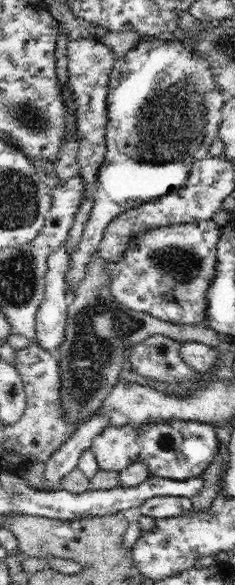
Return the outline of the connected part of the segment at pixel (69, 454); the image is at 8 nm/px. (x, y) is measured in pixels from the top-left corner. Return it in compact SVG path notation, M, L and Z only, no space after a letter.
M105 413L92 415L81 423L76 431L49 457L43 472L41 489L45 491L59 490L62 488L62 478L78 466L83 450L91 449L93 438L99 436L111 421Z

